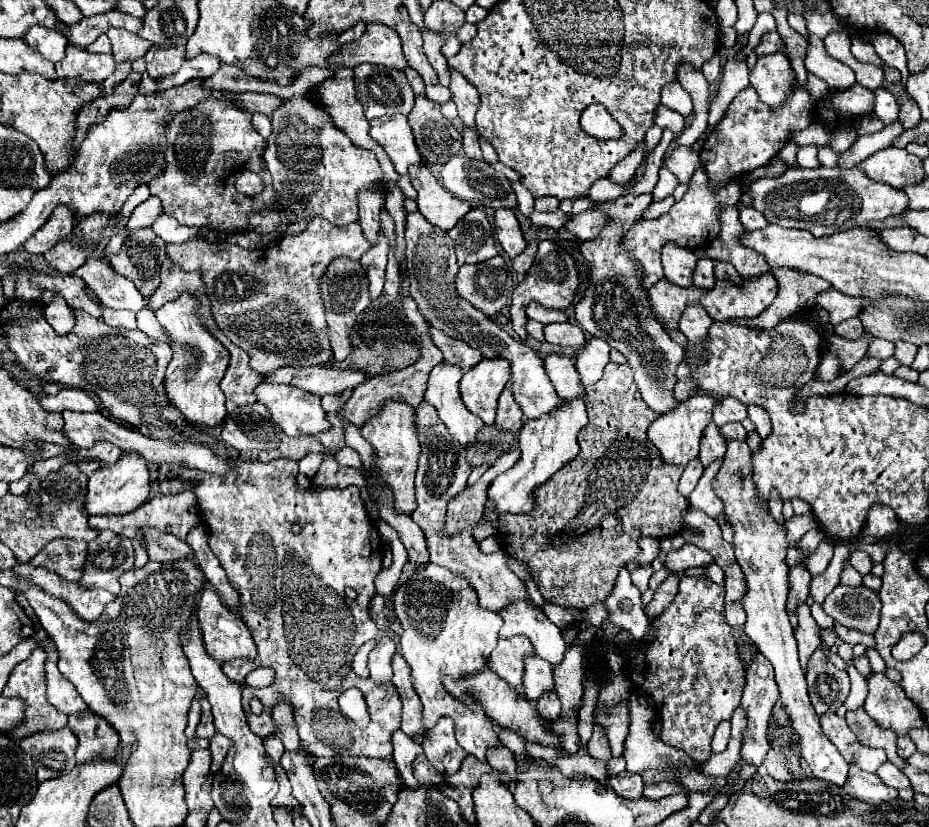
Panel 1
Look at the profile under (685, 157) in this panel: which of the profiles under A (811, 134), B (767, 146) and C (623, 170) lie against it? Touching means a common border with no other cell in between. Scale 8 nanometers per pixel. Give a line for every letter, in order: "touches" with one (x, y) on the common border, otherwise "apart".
A: apart
B: touches (699, 157)
C: apart

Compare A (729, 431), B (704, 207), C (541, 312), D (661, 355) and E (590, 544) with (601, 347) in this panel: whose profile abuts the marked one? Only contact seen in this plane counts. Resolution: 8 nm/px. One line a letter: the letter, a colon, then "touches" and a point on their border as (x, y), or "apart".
A: apart
B: apart
C: apart
D: touches (601, 338)
E: touches (601, 376)

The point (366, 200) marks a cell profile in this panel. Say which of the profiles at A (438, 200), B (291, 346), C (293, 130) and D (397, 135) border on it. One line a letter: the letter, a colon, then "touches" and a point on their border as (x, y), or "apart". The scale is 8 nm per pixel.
A: apart
B: touches (363, 234)
C: touches (358, 200)
D: apart

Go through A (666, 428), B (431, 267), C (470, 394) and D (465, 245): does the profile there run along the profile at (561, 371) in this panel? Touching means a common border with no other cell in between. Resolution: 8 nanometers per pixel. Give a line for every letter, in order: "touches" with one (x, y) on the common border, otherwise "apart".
A: apart
B: touches (550, 380)
C: apart
D: apart

